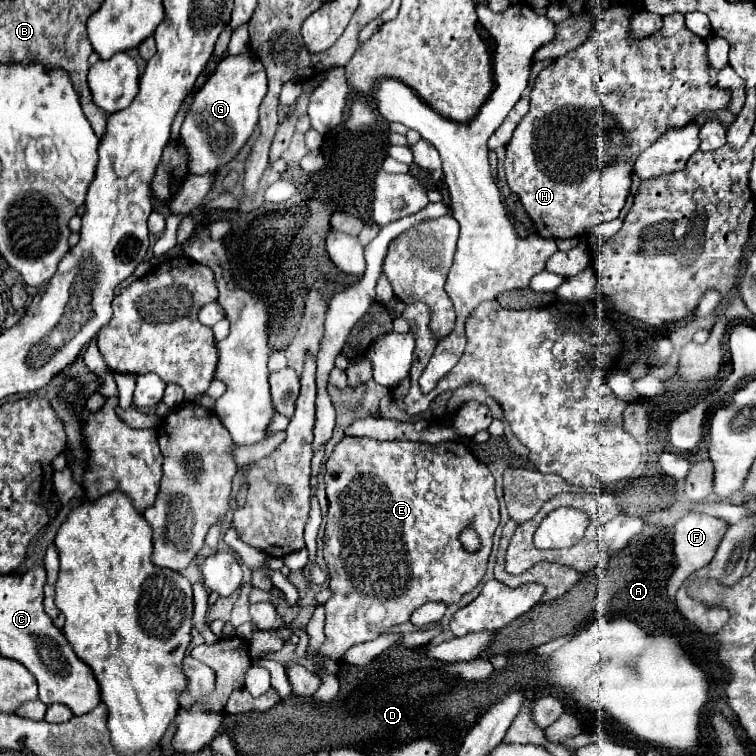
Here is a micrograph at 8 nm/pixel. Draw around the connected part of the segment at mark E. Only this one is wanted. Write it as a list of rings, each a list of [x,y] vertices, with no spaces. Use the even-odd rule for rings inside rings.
[[[356,438],[356,440],[340,440],[326,464],[326,494],[328,494],[328,522],[326,522],[326,536],[324,536],[324,560],[330,572],[330,592],[332,596],[326,600],[324,608],[326,608],[326,622],[324,622],[324,634],[326,634],[326,642],[320,646],[320,652],[332,660],[342,660],[344,652],[356,644],[368,642],[376,636],[380,636],[382,632],[386,632],[388,628],[408,622],[410,614],[420,608],[426,602],[442,602],[446,606],[460,602],[460,598],[468,592],[472,592],[478,582],[484,578],[486,574],[486,566],[488,566],[488,556],[492,550],[492,536],[494,530],[498,528],[500,522],[500,512],[498,512],[498,498],[494,492],[494,478],[488,470],[486,464],[478,462],[470,450],[460,444],[460,442],[438,442],[438,444],[424,444],[424,442],[410,442],[410,440],[390,440],[390,442],[378,442],[372,438]],[[472,524],[482,540],[482,546],[478,552],[466,552],[462,548],[462,544],[458,542],[458,534],[460,530]]]

